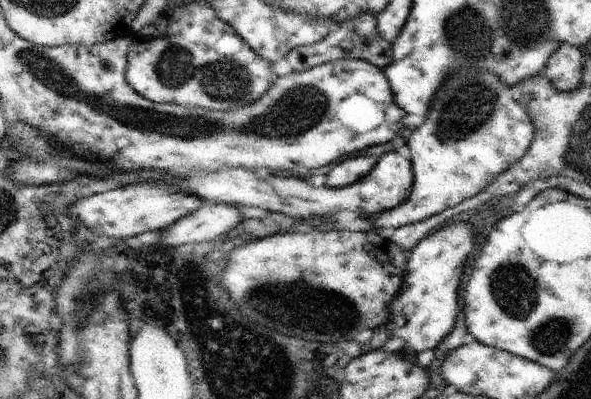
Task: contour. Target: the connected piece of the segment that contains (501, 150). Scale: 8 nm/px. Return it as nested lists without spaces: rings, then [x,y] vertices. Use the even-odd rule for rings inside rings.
[[[475,71],[452,74],[437,92],[431,104],[427,120],[408,137],[406,145],[412,153],[414,182],[410,196],[396,208],[378,214],[375,226],[378,230],[404,226],[423,221],[447,208],[476,196],[489,187],[504,171],[517,163],[528,151],[534,134],[528,111],[512,95],[513,87],[505,86],[496,75]]]

